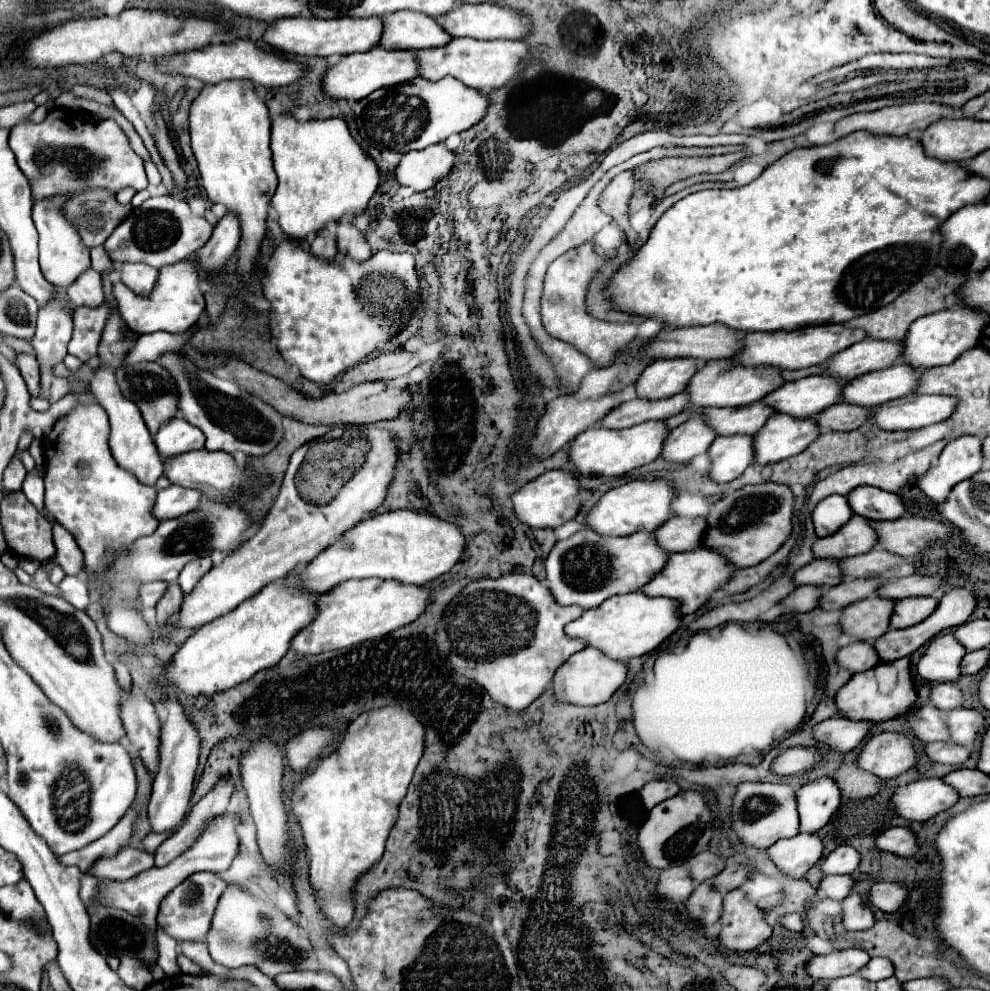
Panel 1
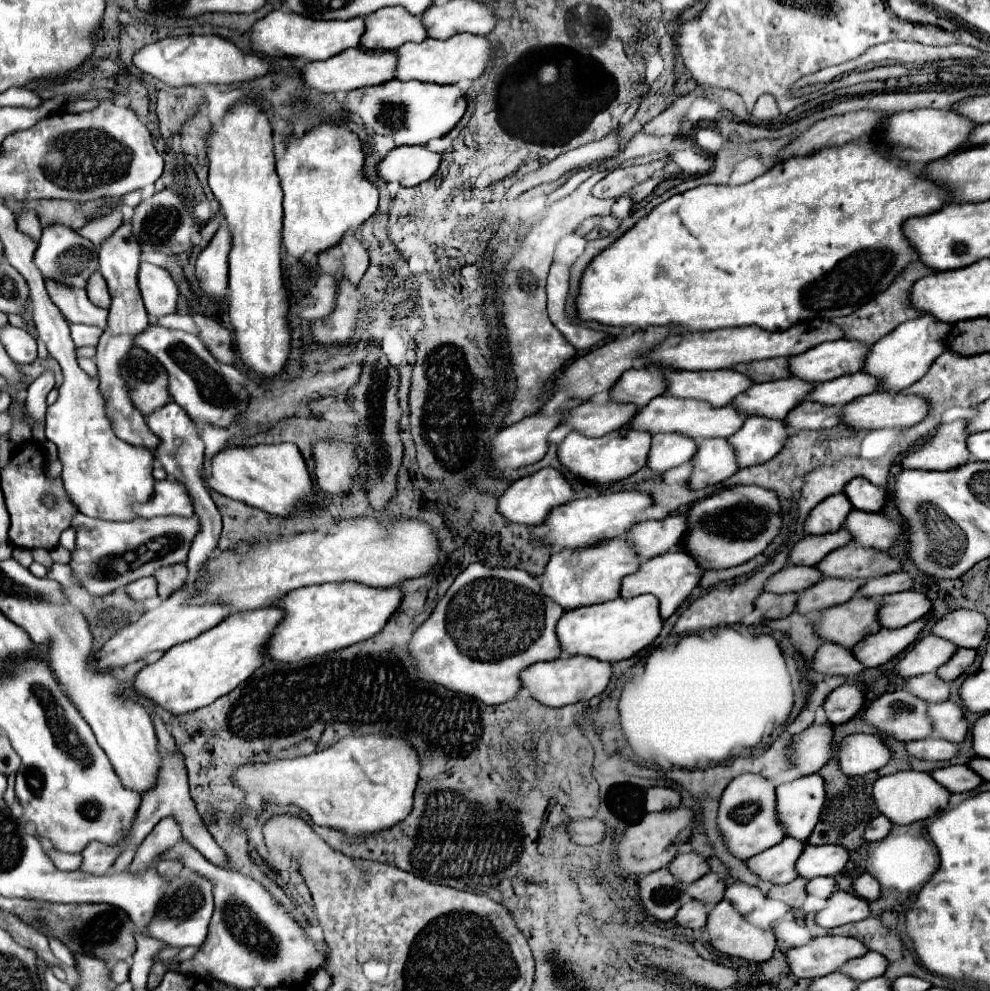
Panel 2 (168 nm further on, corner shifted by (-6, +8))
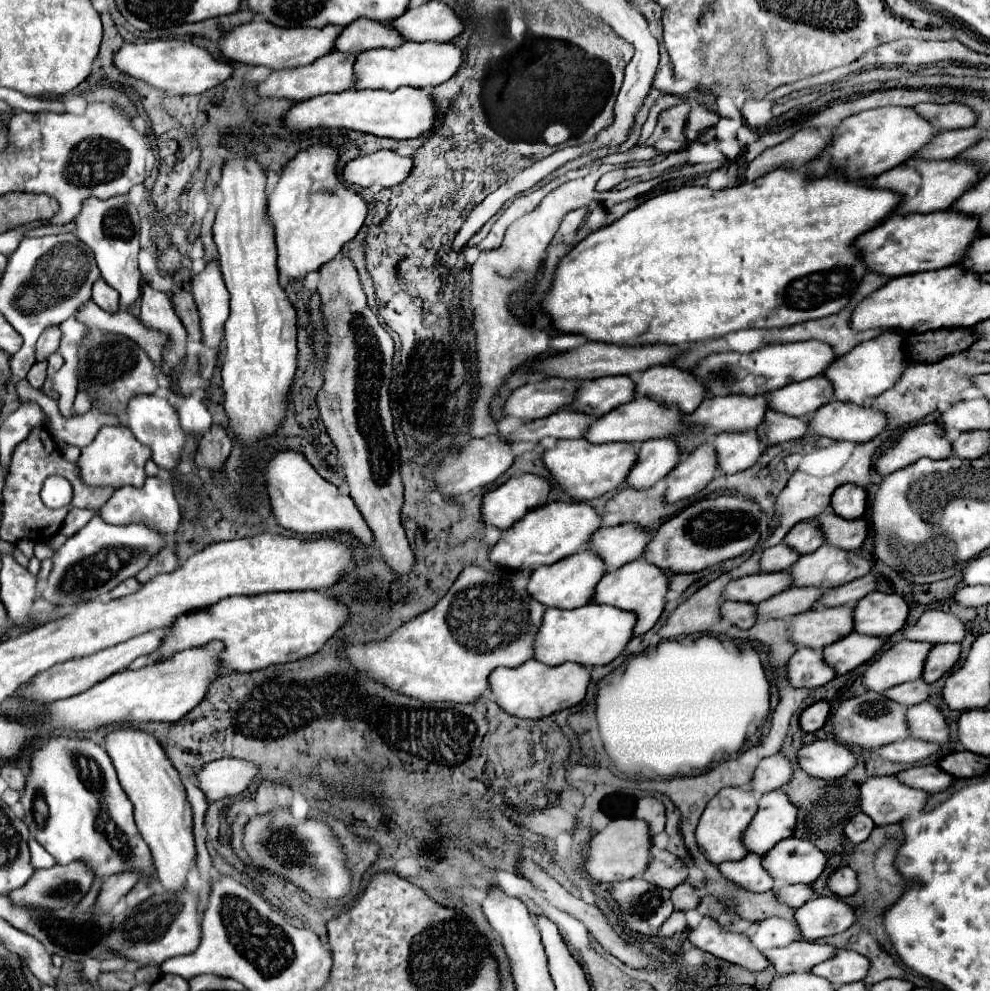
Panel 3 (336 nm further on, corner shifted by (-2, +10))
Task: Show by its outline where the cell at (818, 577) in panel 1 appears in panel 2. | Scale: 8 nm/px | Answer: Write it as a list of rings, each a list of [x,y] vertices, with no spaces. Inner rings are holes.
[[[794,565],[794,567],[784,567],[782,571],[774,573],[766,585],[764,591],[768,593],[798,593],[804,591],[808,587],[812,587],[814,583],[818,583],[822,579],[822,573],[814,567],[802,567],[802,565]]]

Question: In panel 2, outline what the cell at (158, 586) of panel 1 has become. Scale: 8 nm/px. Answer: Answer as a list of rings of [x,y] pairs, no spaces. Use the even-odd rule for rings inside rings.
[[[142,577],[126,587],[126,593],[134,601],[146,601],[150,597],[156,597],[156,581],[152,577]]]

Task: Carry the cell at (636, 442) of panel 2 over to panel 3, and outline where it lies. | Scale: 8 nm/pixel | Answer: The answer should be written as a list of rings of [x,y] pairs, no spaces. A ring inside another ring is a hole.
[[[572,439],[572,441],[558,441],[554,449],[548,449],[542,457],[544,465],[550,469],[558,485],[574,499],[588,501],[602,497],[604,493],[616,489],[630,473],[636,463],[636,449],[632,443],[590,443],[586,439]]]

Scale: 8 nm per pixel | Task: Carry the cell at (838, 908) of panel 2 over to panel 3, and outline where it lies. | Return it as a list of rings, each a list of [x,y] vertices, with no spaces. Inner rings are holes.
[[[816,897],[796,909],[796,921],[806,941],[816,941],[846,931],[854,921],[854,909],[840,897]]]

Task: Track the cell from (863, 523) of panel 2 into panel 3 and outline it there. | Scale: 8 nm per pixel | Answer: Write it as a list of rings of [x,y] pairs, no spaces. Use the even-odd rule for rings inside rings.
[[[826,509],[822,515],[816,517],[816,521],[820,523],[826,541],[852,551],[852,549],[860,549],[866,541],[866,533],[868,533],[868,523],[860,517],[860,519],[844,519],[838,517],[834,511]]]

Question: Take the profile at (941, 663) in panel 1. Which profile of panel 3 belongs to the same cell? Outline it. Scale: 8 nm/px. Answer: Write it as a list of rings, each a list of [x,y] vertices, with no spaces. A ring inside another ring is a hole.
[[[904,639],[884,649],[864,673],[864,685],[876,693],[884,693],[894,685],[922,677],[926,657],[934,645],[926,641]]]

